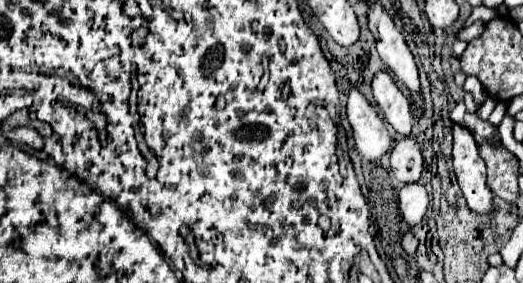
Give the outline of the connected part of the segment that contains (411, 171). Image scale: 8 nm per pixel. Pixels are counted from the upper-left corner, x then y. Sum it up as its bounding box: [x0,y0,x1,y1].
[391,138,423,184]

